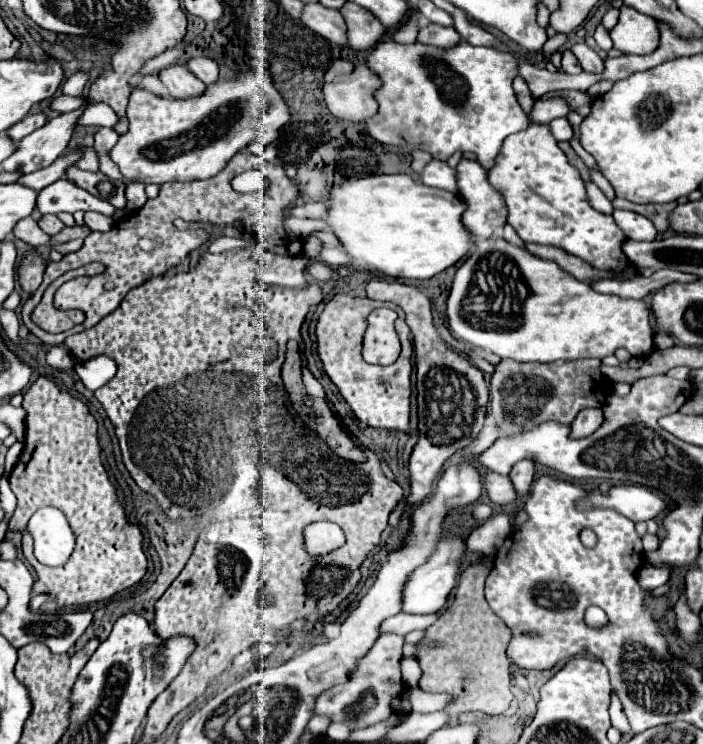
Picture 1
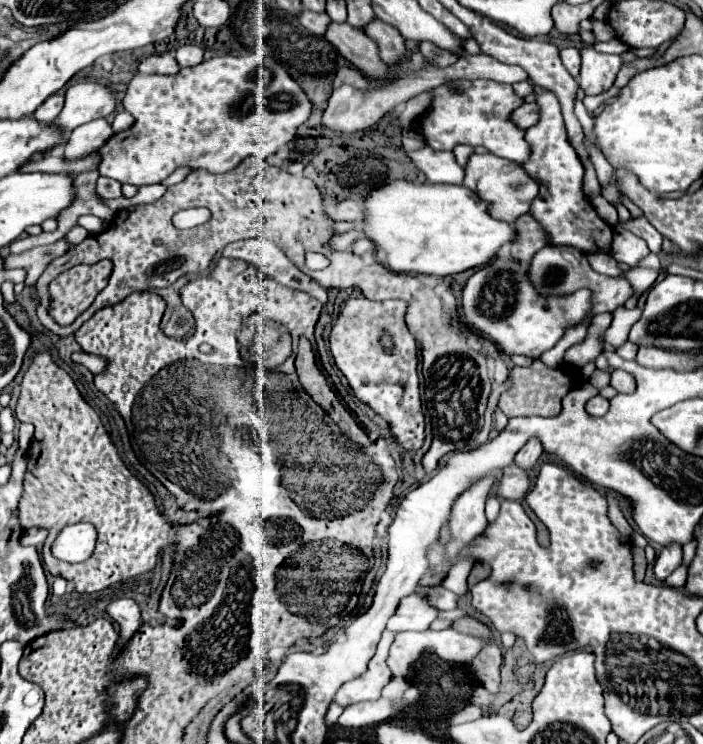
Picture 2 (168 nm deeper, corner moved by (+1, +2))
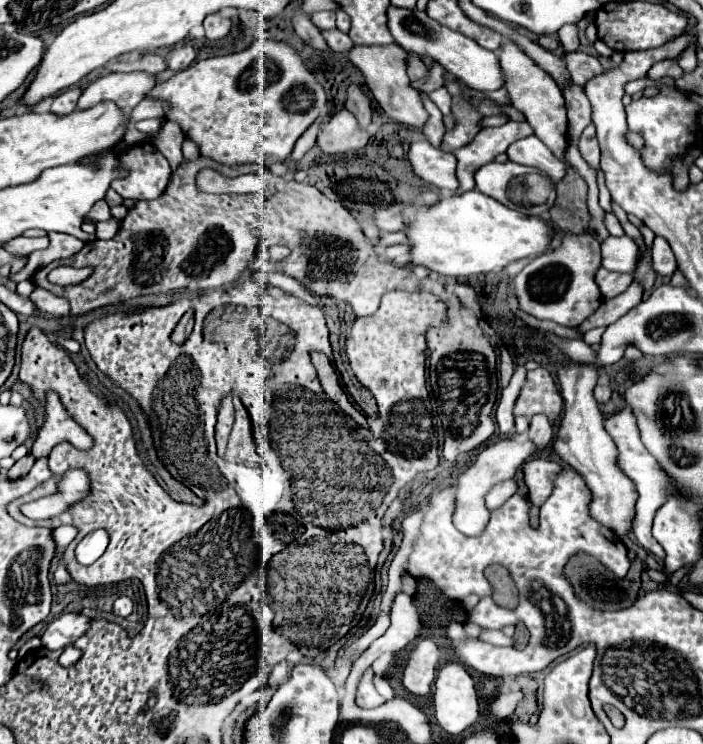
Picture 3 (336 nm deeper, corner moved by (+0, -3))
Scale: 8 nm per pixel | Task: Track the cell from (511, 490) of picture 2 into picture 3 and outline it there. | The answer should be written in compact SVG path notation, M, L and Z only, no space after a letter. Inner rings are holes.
M533 457L523 463L523 481L527 485L527 497L533 505L543 505L543 501L553 491L553 479L561 471L561 467L553 461L545 461L541 457Z

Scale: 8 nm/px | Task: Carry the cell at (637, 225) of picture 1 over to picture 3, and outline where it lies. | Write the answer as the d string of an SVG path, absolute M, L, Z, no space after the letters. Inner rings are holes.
M655 237L651 255L653 255L653 269L657 271L657 275L673 275L673 271L677 269L675 255L663 237Z

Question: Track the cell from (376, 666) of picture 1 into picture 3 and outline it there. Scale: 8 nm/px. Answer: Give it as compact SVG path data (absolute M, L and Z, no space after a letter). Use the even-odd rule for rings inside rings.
M371 667L363 673L363 677L361 677L359 685L357 685L355 703L359 707L363 707L363 709L373 709L373 707L379 707L379 705L385 703L385 699L377 693L377 689L373 685L373 669Z

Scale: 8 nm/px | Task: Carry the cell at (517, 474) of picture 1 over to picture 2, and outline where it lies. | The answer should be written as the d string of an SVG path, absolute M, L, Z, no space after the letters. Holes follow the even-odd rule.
M530 438L530 440L528 440L528 444L526 444L526 446L522 446L522 450L516 454L514 462L516 462L520 468L530 470L530 468L538 462L538 458L540 458L540 454L542 454L542 452L544 452L542 442L538 442L536 438Z

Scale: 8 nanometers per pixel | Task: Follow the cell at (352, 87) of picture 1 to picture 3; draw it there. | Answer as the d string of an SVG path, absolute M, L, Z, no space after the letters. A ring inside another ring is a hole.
M339 109L331 119L321 127L317 145L327 155L341 155L347 151L363 149L369 141L369 133L359 127L355 115L349 109Z

